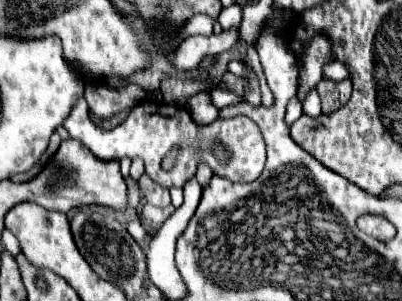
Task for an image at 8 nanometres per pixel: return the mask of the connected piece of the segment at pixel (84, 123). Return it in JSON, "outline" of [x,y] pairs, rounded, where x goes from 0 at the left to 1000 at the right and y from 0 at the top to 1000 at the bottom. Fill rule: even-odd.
{"outline":[[[194,322],[194,342],[184,342],[184,355],[179,355],[169,395],[154,409],[154,422],[169,435],[169,449],[179,462],[209,475],[254,535],[284,535],[284,528],[308,528],[308,522],[358,528],[363,575],[373,581],[373,595],[413,628],[453,621],[473,588],[483,588],[488,548],[498,535],[512,535],[537,581],[562,588],[587,608],[622,608],[627,595],[637,595],[652,575],[657,542],[662,542],[662,495],[657,495],[652,442],[627,409],[627,395],[602,389],[602,382],[587,395],[542,395],[522,415],[498,422],[483,409],[483,395],[473,389],[473,375],[463,362],[443,362],[433,349],[408,349],[408,342],[388,342],[388,336],[363,336],[363,342],[338,349],[323,369],[323,382],[313,389],[313,402],[299,409],[289,429],[259,435],[229,409],[214,329]],[[527,475],[547,475],[547,482],[567,488],[567,508],[572,508],[567,542],[547,535],[527,508]],[[428,495],[443,495],[438,535],[433,535],[428,561],[408,568],[403,528]]]}

